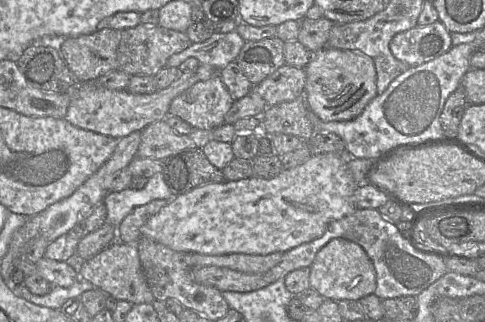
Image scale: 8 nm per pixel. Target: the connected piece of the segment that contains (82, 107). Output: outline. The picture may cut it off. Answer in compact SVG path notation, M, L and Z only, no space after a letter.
M200 64L195 70L182 73L167 88L151 94L133 94L127 90L111 90L98 82L77 82L70 91L70 104L65 120L82 129L90 130L114 139L121 139L134 131L141 131L156 121L164 120L174 98L199 81L219 76L220 70L208 64Z

